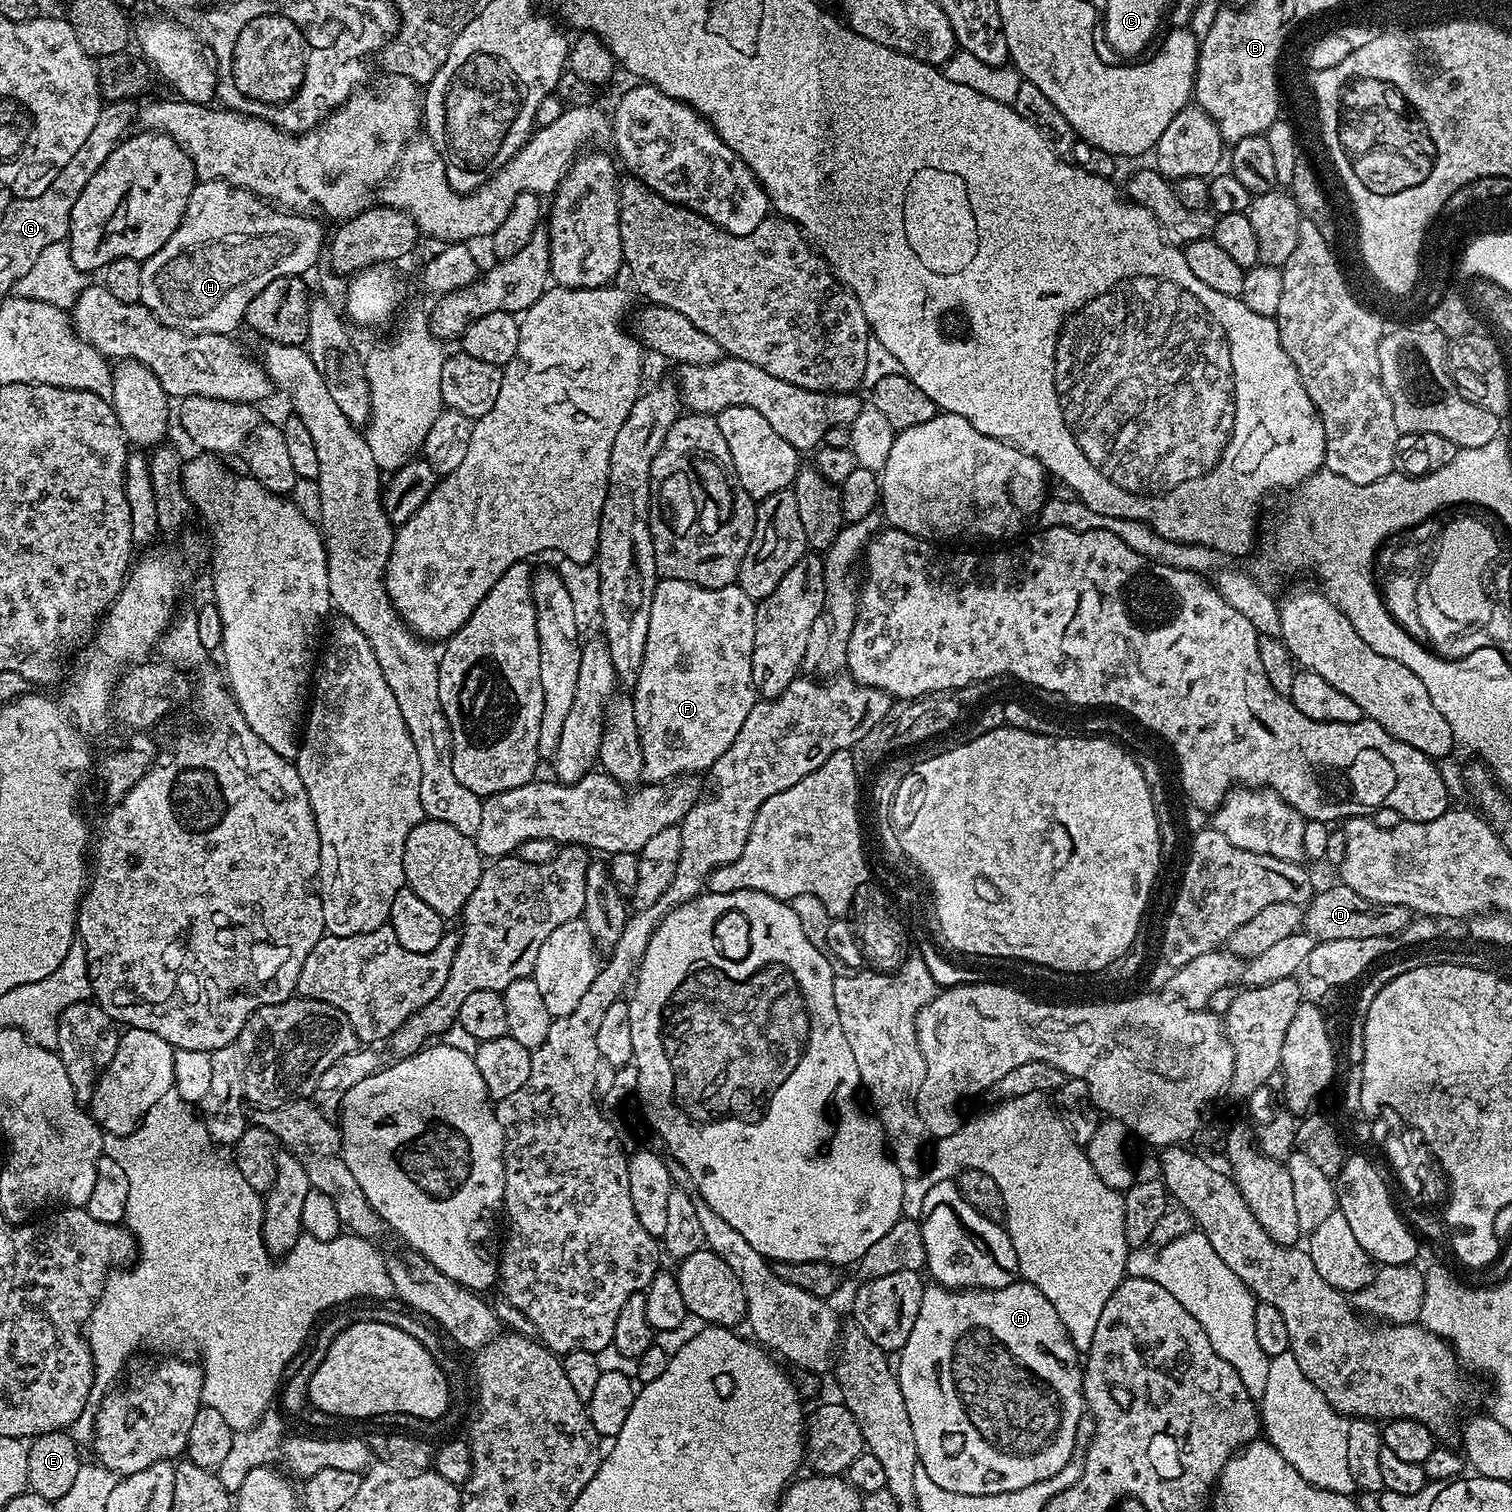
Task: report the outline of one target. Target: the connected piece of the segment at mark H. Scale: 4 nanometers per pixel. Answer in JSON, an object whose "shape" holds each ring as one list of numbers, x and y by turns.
{"shape":[[223,180,197,183,178,230,170,234,162,250,141,263,140,303,166,326,191,332,193,336,203,332,219,336,235,333,235,328,244,324,250,302,254,302,254,298,258,298,274,278,303,277,304,272,310,271,319,260,321,263,326,248,326,232,324,236,323,226,310,217,292,210,281,210,245,188,234,188]]}

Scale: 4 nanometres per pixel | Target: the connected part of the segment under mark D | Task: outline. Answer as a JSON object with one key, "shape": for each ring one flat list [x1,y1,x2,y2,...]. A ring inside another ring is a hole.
{"shape":[[1336,882,1325,892,1317,891,1304,908,1303,931,1319,941,1334,939,1399,937,1412,923,1414,916,1406,906,1375,904,1348,889,1344,883]]}

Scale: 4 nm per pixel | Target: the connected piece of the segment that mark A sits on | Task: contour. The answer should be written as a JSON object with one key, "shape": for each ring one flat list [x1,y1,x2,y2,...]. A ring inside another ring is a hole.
{"shape":[[1017,1282,1005,1288,995,1290,949,1290,939,1286,925,1287,924,1293,922,1294,922,1306,918,1306,918,1318,914,1321,912,1339,906,1342,904,1348,900,1349,898,1359,900,1359,900,1368,898,1364,900,1389,902,1390,902,1398,906,1402,906,1414,910,1414,910,1426,914,1426,914,1442,918,1446,919,1464,926,1466,926,1474,930,1474,930,1478,934,1482,938,1482,938,1486,942,1486,942,1490,950,1490,954,1494,970,1494,971,1496,1006,1494,1014,1490,1022,1490,1022,1486,1034,1486,1034,1482,1042,1482,1043,1480,1054,1478,1054,1474,1058,1474,1058,1470,1062,1470,1062,1466,1066,1466,1066,1462,1070,1462,1070,1458,1077,1451,1076,1431,1080,1428,1080,1415,1085,1415,1086,1412,1083,1394,1084,1373,1082,1371,1082,1360,1077,1353,1076,1347,1072,1345,1072,1339,1068,1336,1068,1331,1062,1326,1062,1322,1054,1310,1054,1306,1044,1297,1042,1290,1038,1290,1032,1284]]}

